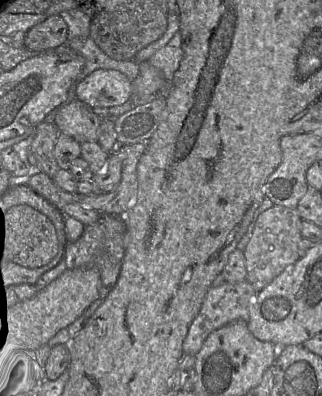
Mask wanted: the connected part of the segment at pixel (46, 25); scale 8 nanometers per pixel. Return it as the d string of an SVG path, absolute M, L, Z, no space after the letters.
M51 16L32 27L24 38L28 51L42 53L67 42L67 26L60 16Z

